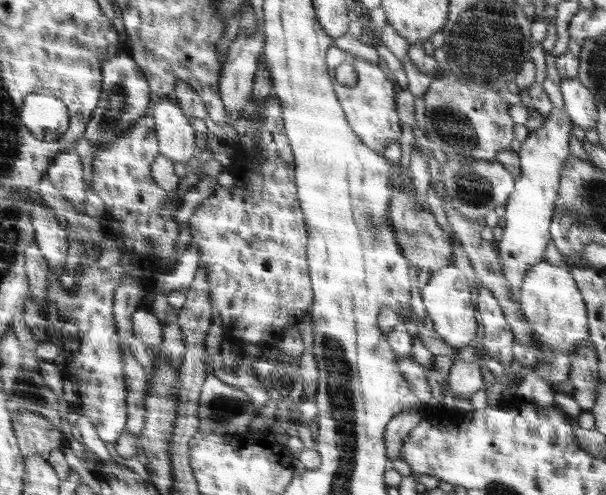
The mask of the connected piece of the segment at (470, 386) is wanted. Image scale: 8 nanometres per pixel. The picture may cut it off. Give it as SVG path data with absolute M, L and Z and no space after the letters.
M463 358L454 362L448 380L455 399L470 398L474 392L483 389L482 369L477 363L466 362Z

